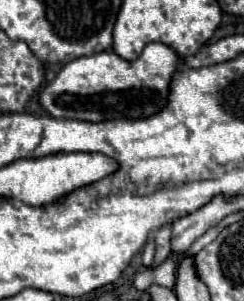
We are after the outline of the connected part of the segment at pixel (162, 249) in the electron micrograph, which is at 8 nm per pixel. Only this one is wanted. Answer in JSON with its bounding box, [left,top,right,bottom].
[154,223,172,267]

